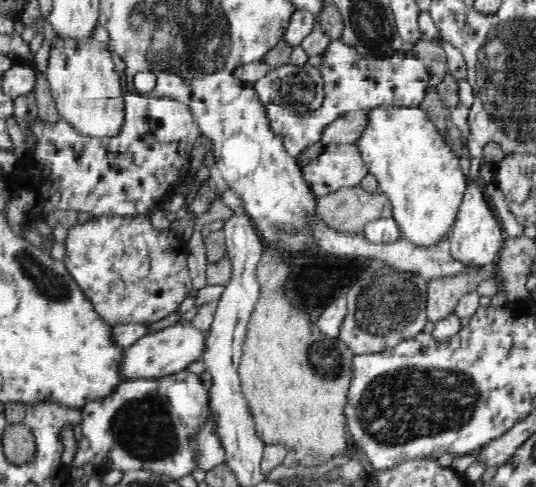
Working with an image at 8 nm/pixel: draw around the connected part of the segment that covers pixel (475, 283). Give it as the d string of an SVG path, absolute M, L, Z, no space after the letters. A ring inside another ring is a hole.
M490 264L477 273L455 275L449 279L429 280L427 289L427 319L433 323L451 315L459 305L461 298L475 291L485 279L495 277Z

